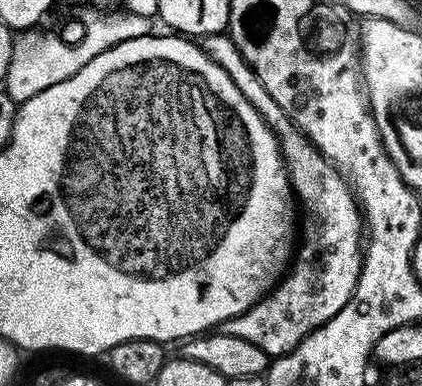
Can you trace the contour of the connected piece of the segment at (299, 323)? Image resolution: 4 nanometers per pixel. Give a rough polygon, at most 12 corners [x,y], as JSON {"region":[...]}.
{"region":[[228,34],[203,49],[277,136],[299,204],[287,273],[221,324],[285,355],[353,296],[362,208]]}

